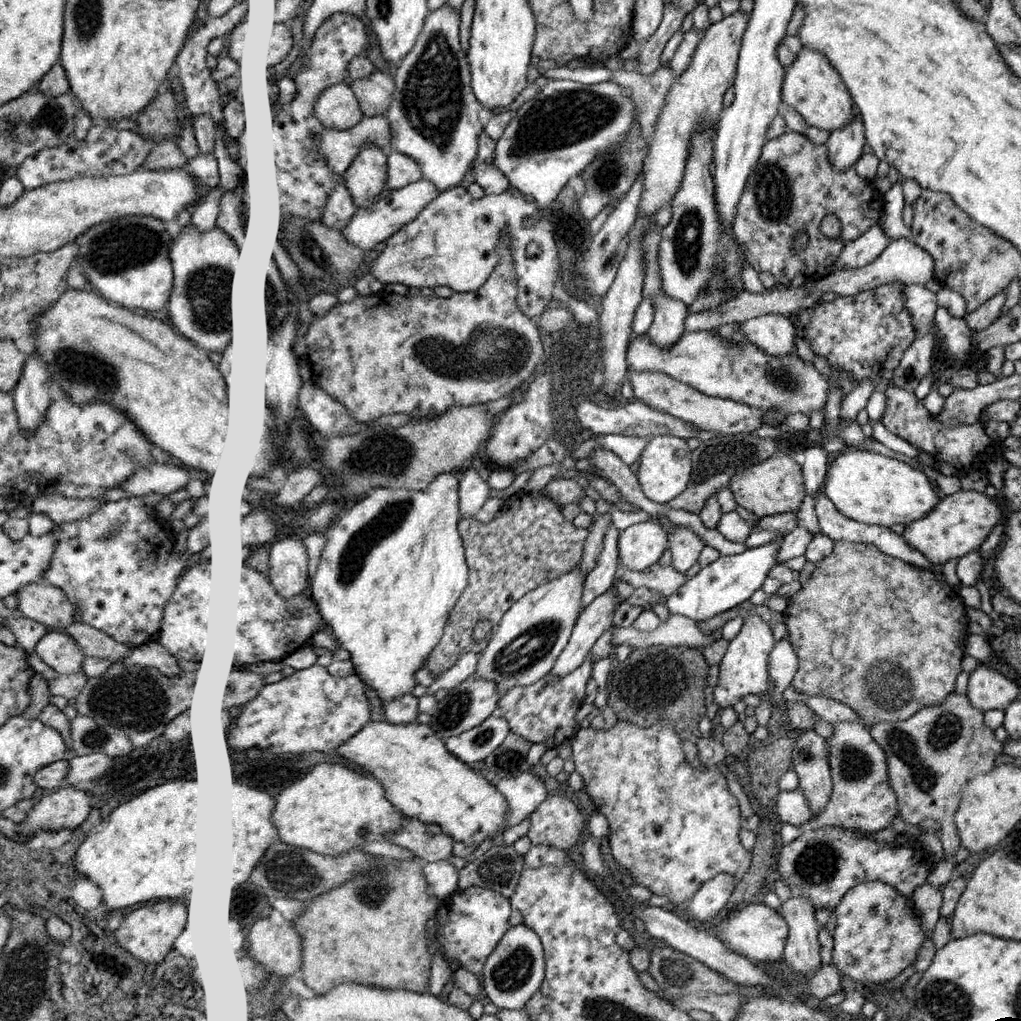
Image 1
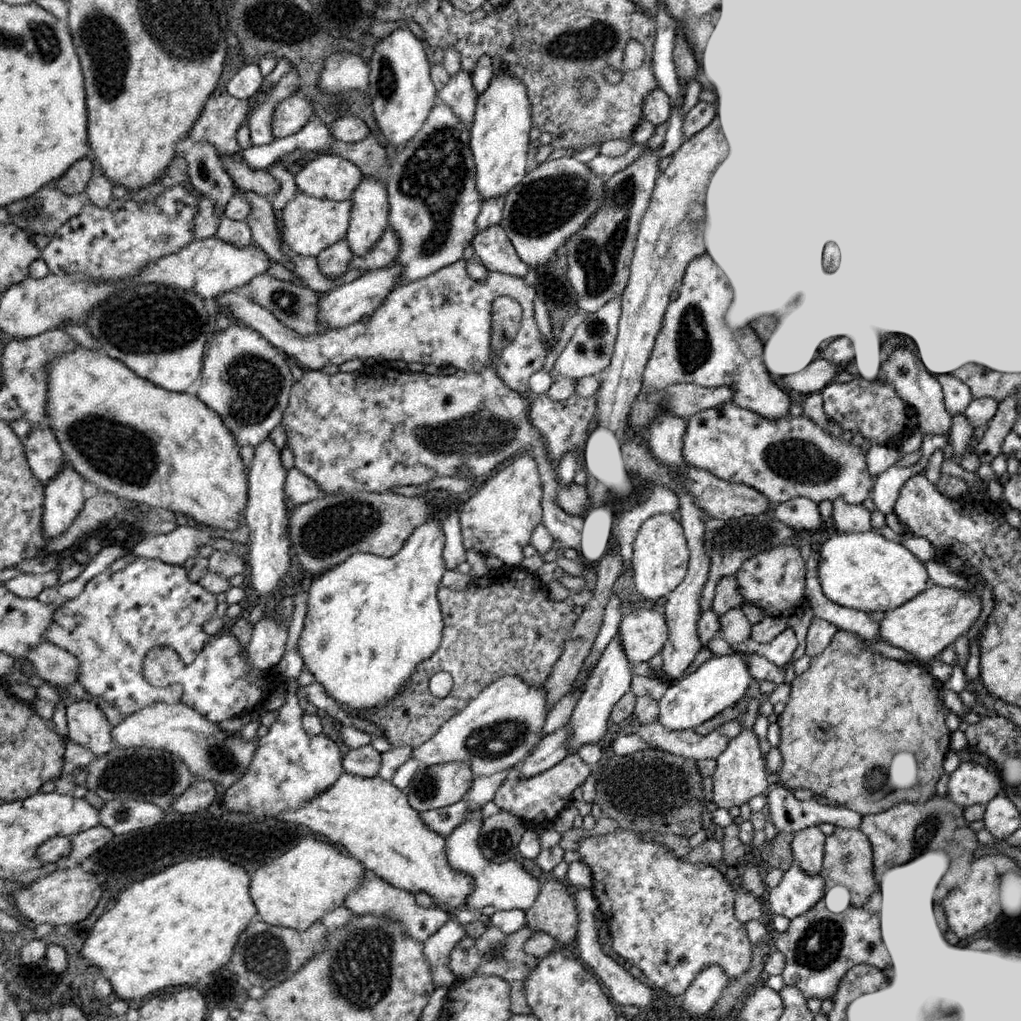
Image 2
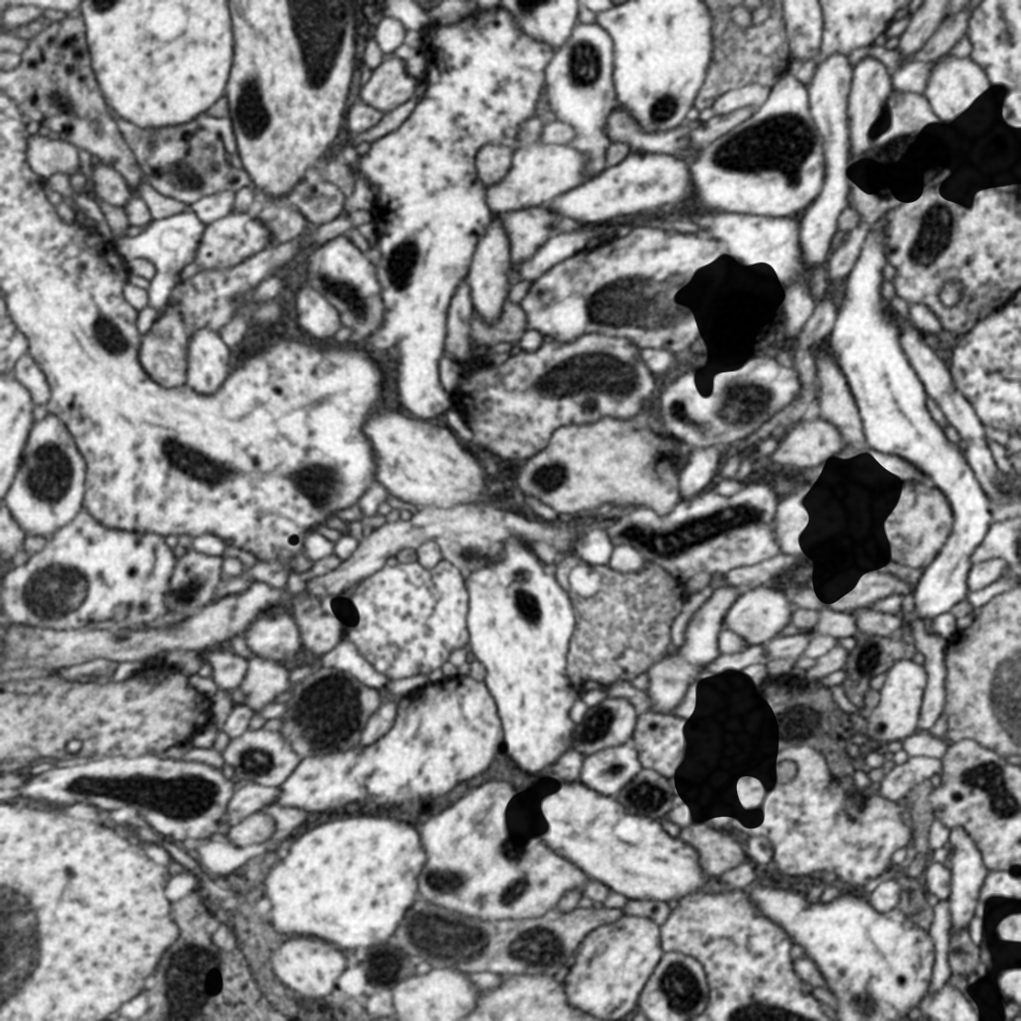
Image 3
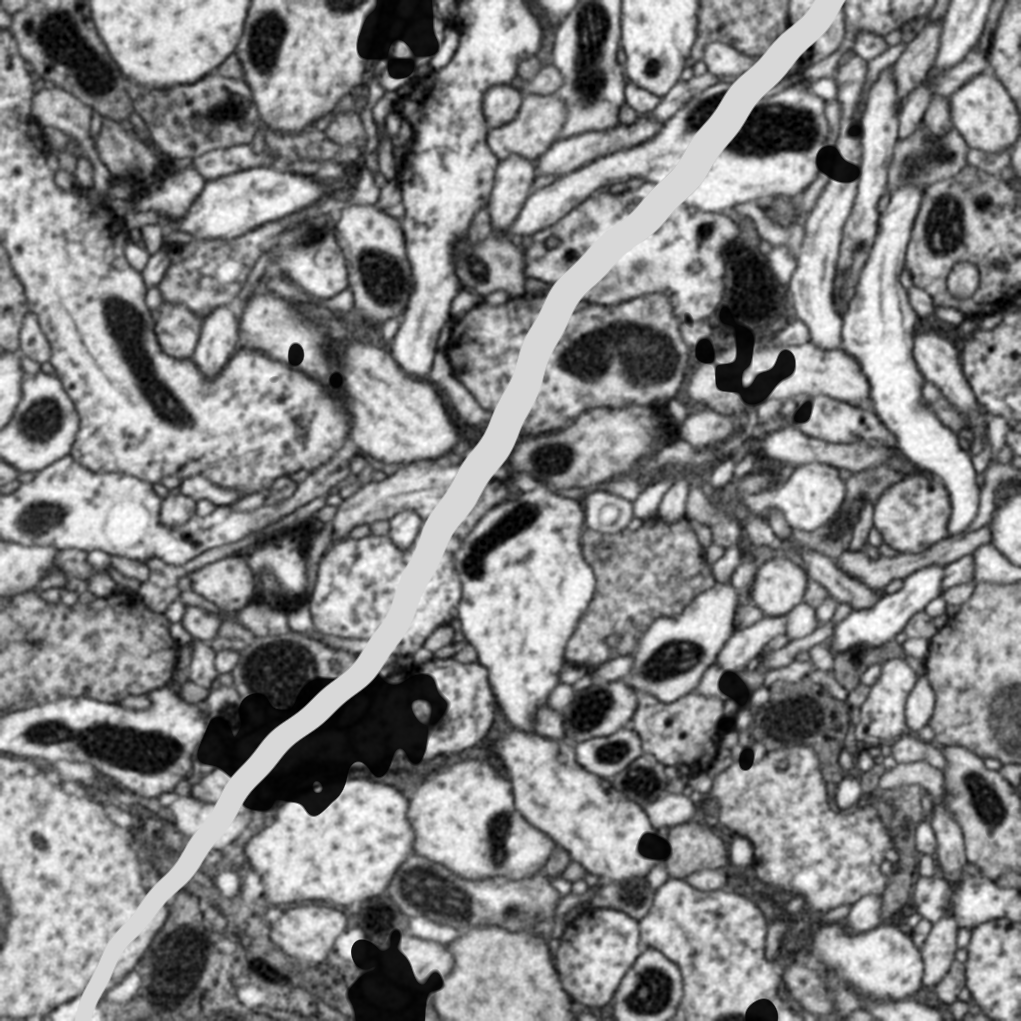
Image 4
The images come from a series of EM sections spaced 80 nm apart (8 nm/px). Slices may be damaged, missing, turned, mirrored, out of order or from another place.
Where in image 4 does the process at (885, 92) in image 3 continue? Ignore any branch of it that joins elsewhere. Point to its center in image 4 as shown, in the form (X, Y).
(880, 122)

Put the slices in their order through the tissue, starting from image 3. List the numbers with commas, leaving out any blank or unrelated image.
3, 4, 1, 2

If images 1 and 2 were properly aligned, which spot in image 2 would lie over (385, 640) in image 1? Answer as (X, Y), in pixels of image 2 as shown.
(361, 696)

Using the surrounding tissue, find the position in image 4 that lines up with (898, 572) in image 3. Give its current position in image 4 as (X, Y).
(894, 558)

